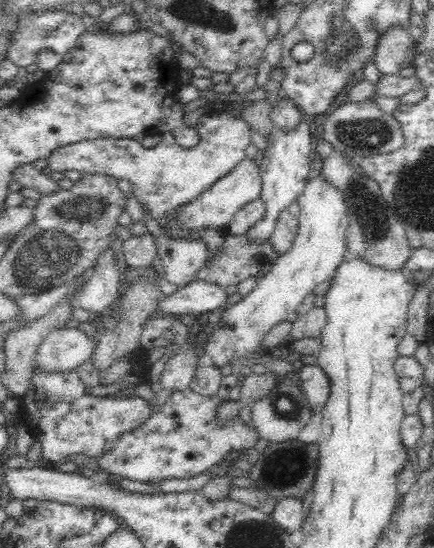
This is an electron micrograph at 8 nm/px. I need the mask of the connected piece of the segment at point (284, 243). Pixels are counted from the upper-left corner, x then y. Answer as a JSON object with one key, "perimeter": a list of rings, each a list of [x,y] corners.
{"perimeter":[[[293,202],[289,208],[283,209],[283,212],[279,214],[279,220],[277,220],[275,230],[269,240],[277,254],[285,254],[291,250],[298,233],[299,215],[300,206],[296,202]]]}

